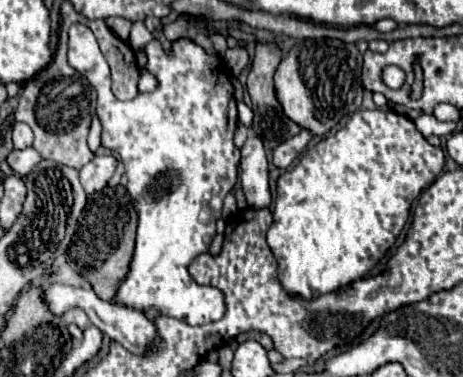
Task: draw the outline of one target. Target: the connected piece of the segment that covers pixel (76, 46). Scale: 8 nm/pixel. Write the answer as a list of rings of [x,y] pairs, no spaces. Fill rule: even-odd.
[[[74,24],[70,28],[68,62],[88,78],[97,92],[96,114],[102,124],[102,146],[120,154],[128,176],[126,192],[130,194],[130,202],[134,202],[138,214],[134,258],[112,300],[144,314],[154,308],[160,316],[170,316],[184,320],[190,326],[200,326],[220,320],[226,310],[222,292],[212,286],[196,284],[188,274],[188,266],[198,254],[204,254],[210,248],[216,234],[216,222],[222,214],[224,196],[236,184],[240,150],[234,146],[234,130],[238,126],[238,112],[230,84],[230,72],[226,70],[222,58],[206,54],[190,40],[172,42],[172,50],[174,56],[168,56],[158,40],[152,40],[146,46],[148,72],[156,76],[160,86],[150,94],[138,94],[126,102],[113,95],[110,67],[98,48],[92,30],[84,24]]]

